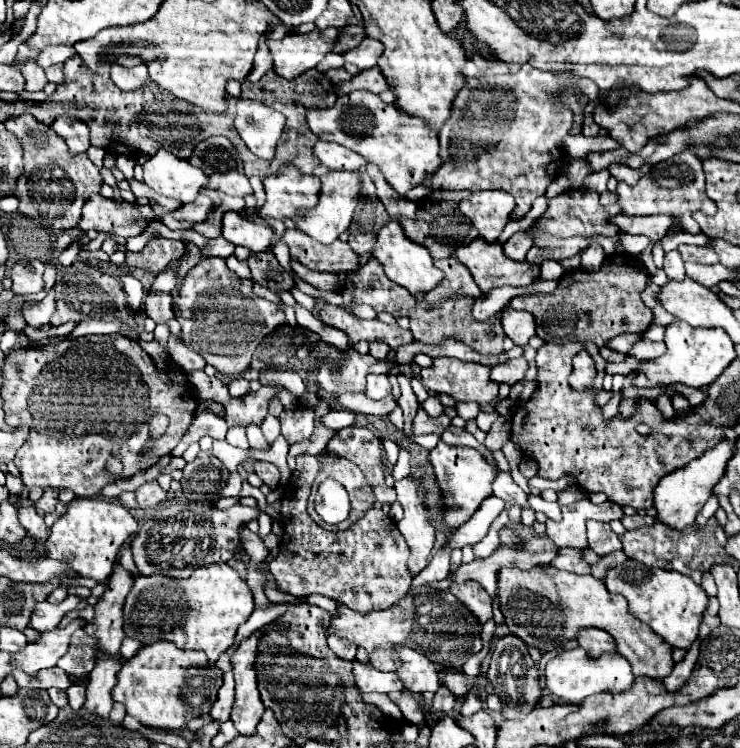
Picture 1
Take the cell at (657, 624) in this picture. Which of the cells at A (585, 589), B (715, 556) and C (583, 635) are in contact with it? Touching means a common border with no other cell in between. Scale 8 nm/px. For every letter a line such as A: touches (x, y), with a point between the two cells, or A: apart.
A: touches (635, 617)
B: touches (665, 569)
C: apart

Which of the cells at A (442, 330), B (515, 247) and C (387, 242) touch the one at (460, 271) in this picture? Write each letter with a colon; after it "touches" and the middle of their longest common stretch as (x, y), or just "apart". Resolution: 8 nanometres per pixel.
A: touches (458, 294)
B: apart
C: touches (441, 270)

